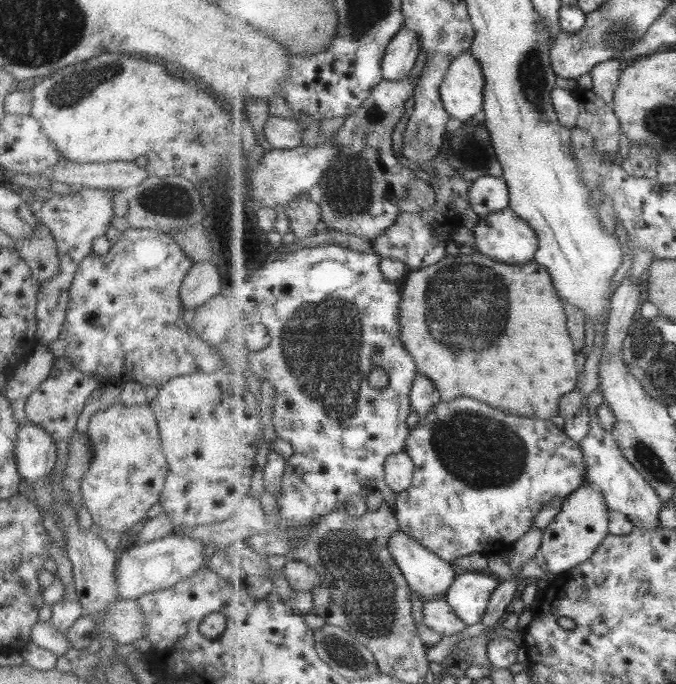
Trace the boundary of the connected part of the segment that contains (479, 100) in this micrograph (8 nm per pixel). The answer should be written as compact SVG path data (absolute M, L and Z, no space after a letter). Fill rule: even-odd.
M468 50L458 56L440 88L445 110L462 124L473 116L481 117L484 110L486 80L481 63Z

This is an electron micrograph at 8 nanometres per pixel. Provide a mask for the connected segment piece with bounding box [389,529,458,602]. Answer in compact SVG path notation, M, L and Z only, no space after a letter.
M403 529L392 534L389 546L397 566L401 567L407 582L413 591L419 594L423 602L434 601L445 597L452 584L456 581L457 571L450 562L445 562L440 555L435 554L426 546L423 546L416 538L410 537Z

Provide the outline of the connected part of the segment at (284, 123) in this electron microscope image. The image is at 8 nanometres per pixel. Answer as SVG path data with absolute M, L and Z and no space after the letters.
M270 115L265 123L266 146L275 149L292 149L302 144L305 130L299 120Z

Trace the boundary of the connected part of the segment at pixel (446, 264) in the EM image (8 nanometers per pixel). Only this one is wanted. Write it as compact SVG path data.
M471 257L447 258L441 262L428 266L418 271L413 271L402 282L403 301L400 302L400 335L409 353L416 360L417 373L425 375L433 380L433 385L441 392L442 402L451 402L461 396L477 398L481 402L489 402L489 406L497 406L499 410L505 410L505 414L517 414L531 419L550 420L554 416L560 415L561 398L577 390L580 372L577 368L577 358L575 358L575 346L567 328L567 316L565 316L565 302L557 296L558 290L554 285L552 274L538 262L524 263L523 265L508 265L497 262L491 257Z

